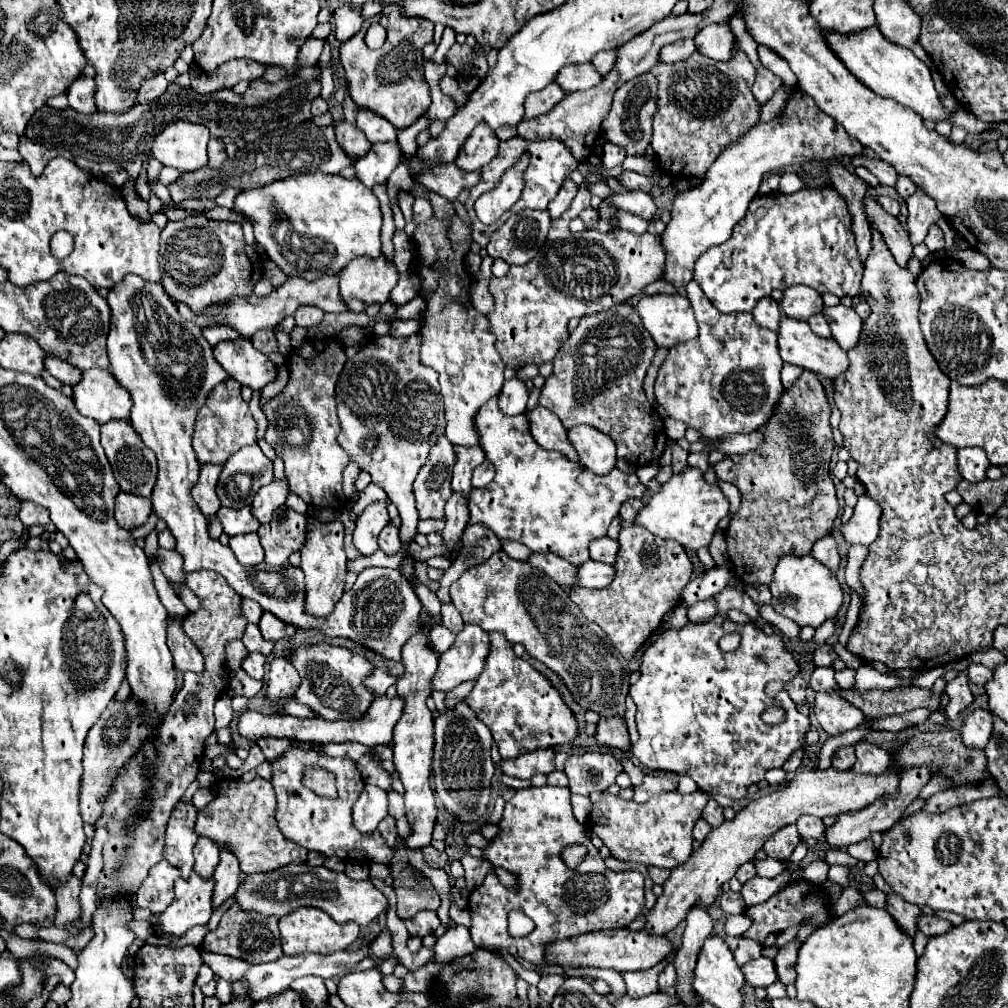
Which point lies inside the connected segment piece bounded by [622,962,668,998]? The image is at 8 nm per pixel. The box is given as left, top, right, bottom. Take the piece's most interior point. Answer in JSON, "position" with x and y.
{"position":[643,982]}

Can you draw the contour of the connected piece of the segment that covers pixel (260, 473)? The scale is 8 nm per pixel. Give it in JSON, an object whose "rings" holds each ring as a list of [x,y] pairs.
{"rings":[[[258,444],[244,446],[228,462],[220,474],[216,492],[226,508],[244,508],[250,506],[254,494],[270,484],[274,478],[272,462],[264,456]]]}

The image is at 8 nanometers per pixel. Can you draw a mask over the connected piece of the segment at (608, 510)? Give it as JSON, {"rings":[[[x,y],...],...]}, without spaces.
{"rings":[[[498,398],[488,400],[476,414],[476,430],[480,434],[480,446],[486,458],[494,464],[496,476],[486,488],[472,488],[470,502],[470,522],[482,522],[494,530],[498,538],[516,540],[534,552],[554,552],[568,560],[570,564],[580,564],[588,560],[588,544],[594,538],[606,536],[610,522],[618,516],[618,510],[626,498],[642,498],[646,486],[636,474],[626,474],[618,468],[610,470],[606,476],[596,476],[580,464],[564,458],[564,454],[554,450],[544,450],[536,444],[528,430],[528,420],[524,416],[504,416],[498,408]]]}

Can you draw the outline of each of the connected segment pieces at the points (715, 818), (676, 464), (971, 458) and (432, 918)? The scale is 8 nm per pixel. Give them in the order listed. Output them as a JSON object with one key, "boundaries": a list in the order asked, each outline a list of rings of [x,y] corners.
{"boundaries":[[[[708,800],[708,804],[706,804],[706,808],[702,810],[702,818],[712,826],[712,828],[716,828],[716,826],[720,826],[722,822],[724,822],[724,814],[722,814],[722,808],[720,808],[720,804],[716,802],[716,800]]],[[[668,440],[668,446],[672,448],[672,468],[674,468],[674,472],[680,472],[682,466],[688,466],[688,462],[686,462],[688,450],[680,448],[680,446],[678,446],[676,442],[672,442],[672,440]]],[[[960,448],[958,450],[958,472],[968,482],[986,480],[986,468],[990,466],[988,458],[984,458],[982,450],[976,448]]],[[[420,910],[416,916],[404,920],[406,928],[408,928],[408,934],[410,936],[428,936],[432,934],[438,926],[440,926],[440,920],[436,916],[436,912],[430,912],[430,910]]]]}

